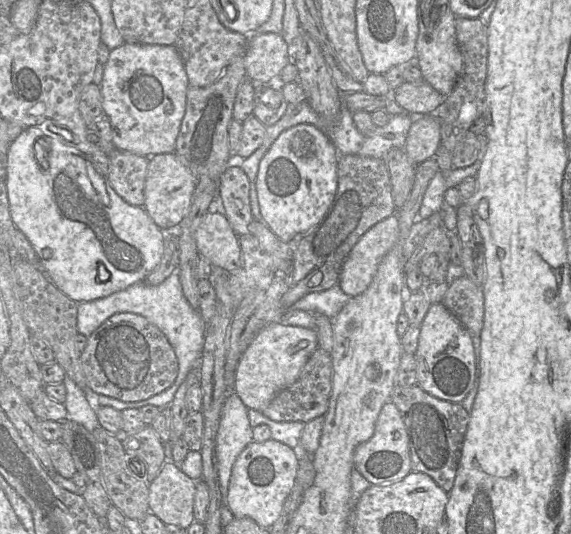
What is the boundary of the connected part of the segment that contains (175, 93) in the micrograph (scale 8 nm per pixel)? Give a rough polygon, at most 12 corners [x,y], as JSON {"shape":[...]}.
{"shape":[[174,45],[104,65],[113,146],[175,152],[190,87]]}

